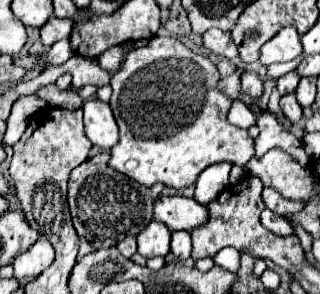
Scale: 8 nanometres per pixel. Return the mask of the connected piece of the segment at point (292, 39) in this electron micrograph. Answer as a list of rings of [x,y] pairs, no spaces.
[[[288,26],[280,30],[260,48],[260,64],[268,66],[274,62],[290,62],[302,54],[302,42],[296,28]]]

